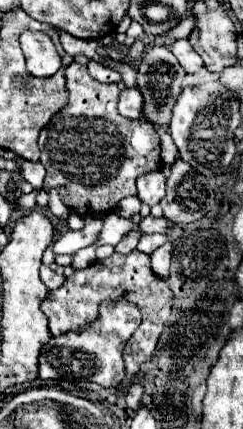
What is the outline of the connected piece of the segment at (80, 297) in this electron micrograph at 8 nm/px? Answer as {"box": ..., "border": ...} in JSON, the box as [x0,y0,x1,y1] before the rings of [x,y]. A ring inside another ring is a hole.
{"box":[41,251,173,379],"border":[[[133,251],[129,255],[113,253],[105,261],[95,261],[89,267],[75,271],[71,277],[65,279],[63,287],[47,293],[45,301],[41,303],[41,311],[49,319],[51,335],[57,337],[69,329],[83,327],[83,325],[89,325],[91,321],[95,321],[97,311],[99,311],[99,301],[105,297],[111,297],[111,299],[123,297],[123,299],[135,303],[143,315],[139,329],[129,339],[129,343],[125,345],[125,351],[123,351],[127,379],[135,379],[141,371],[141,365],[147,363],[155,351],[159,335],[163,333],[163,327],[171,315],[171,299],[173,299],[167,283],[163,279],[157,279],[157,275],[151,271],[149,255],[145,255],[141,251]]]}

